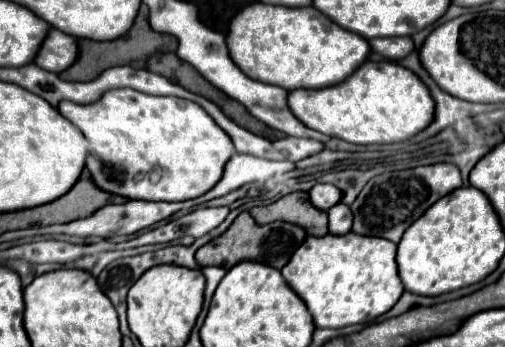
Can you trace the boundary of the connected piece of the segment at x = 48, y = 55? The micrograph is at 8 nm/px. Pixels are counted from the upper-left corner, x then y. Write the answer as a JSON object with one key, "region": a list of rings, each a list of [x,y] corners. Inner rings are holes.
{"region":[[[49,30],[41,48],[37,50],[37,58],[33,60],[39,68],[45,68],[49,72],[63,72],[67,70],[75,58],[77,58],[77,40],[73,36],[67,36],[57,30]]]}

